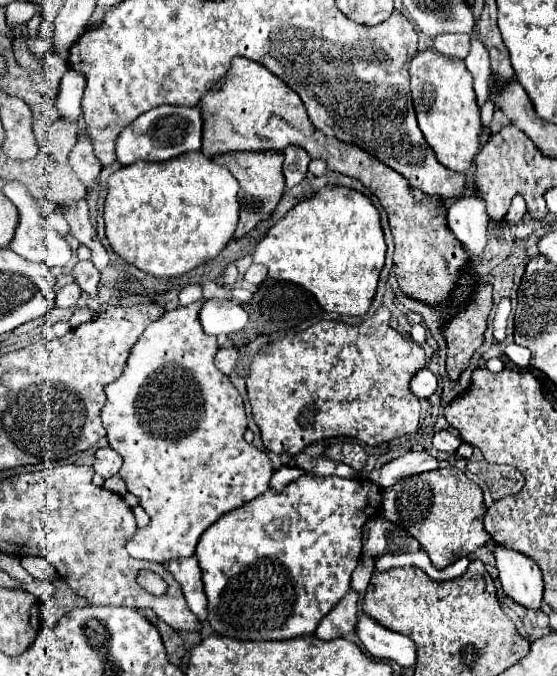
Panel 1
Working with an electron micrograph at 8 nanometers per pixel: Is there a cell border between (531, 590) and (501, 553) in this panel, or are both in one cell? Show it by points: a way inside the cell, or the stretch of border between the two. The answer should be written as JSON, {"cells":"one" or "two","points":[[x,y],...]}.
{"cells":"one","points":[[531,587]]}

